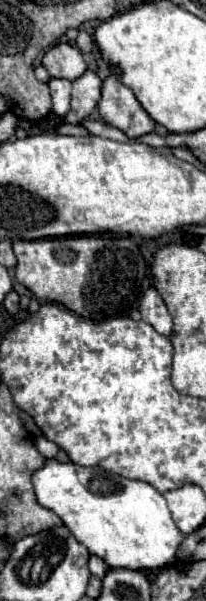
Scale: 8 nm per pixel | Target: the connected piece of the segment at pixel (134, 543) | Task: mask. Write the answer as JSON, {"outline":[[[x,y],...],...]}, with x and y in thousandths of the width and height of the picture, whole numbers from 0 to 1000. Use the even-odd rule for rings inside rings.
{"outline":[[[228,764],[218,774],[150,790],[150,800],[180,837],[286,857],[345,890],[413,907],[442,923],[510,930],[519,940],[636,950],[762,950],[811,940],[898,943],[879,933],[850,933],[888,887],[850,877],[791,824],[723,804],[519,787],[490,777],[393,777],[277,764]]]}

